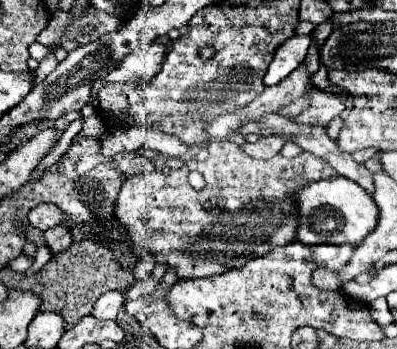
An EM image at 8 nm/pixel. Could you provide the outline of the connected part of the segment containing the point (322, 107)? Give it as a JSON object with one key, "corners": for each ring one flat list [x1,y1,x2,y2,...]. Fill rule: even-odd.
{"corners":[[310,87,310,107,296,115,296,117,290,117,290,121,294,123,304,123,308,121,308,125,328,125,336,115,340,115,344,111,344,99,340,95,334,95,334,93,324,93,316,87]]}

